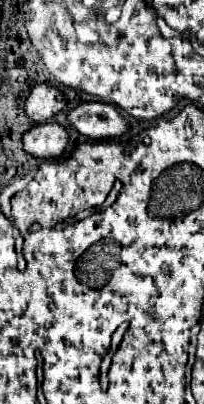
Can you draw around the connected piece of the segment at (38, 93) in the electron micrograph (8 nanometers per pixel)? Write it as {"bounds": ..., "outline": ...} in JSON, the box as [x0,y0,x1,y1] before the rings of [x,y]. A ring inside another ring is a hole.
{"bounds":[24,83,66,123],"outline":[[[46,83],[34,85],[24,103],[26,115],[34,123],[48,121],[52,115],[56,115],[64,107],[66,107],[66,97],[62,97],[62,93],[56,87],[46,85]]]}

